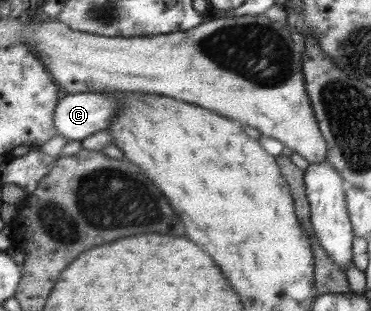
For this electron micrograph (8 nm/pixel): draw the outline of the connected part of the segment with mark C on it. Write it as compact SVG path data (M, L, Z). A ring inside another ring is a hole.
M99 92L65 93L63 100L56 104L56 135L62 135L67 142L81 142L97 131L107 130L119 107L118 99Z

